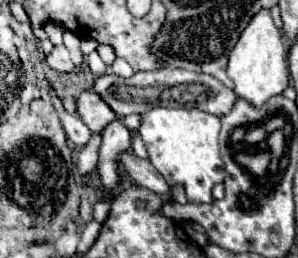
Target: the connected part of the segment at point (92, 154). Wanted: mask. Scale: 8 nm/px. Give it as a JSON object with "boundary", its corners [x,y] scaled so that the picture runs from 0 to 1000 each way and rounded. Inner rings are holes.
{"boundary":[[[309,523],[309,539],[295,547],[295,562],[268,585],[262,663],[275,678],[295,678],[295,671],[309,671],[322,655],[322,624],[332,624],[329,578],[336,578],[329,547],[336,547],[336,523]]]}

